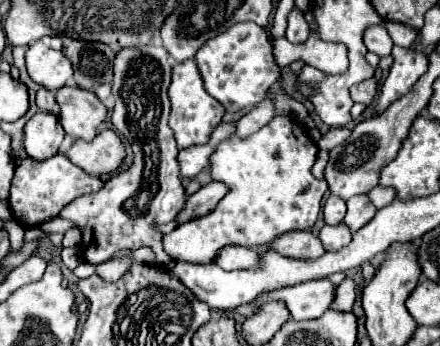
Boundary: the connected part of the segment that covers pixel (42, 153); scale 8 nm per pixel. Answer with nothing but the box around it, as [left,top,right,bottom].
[25,113,63,159]

